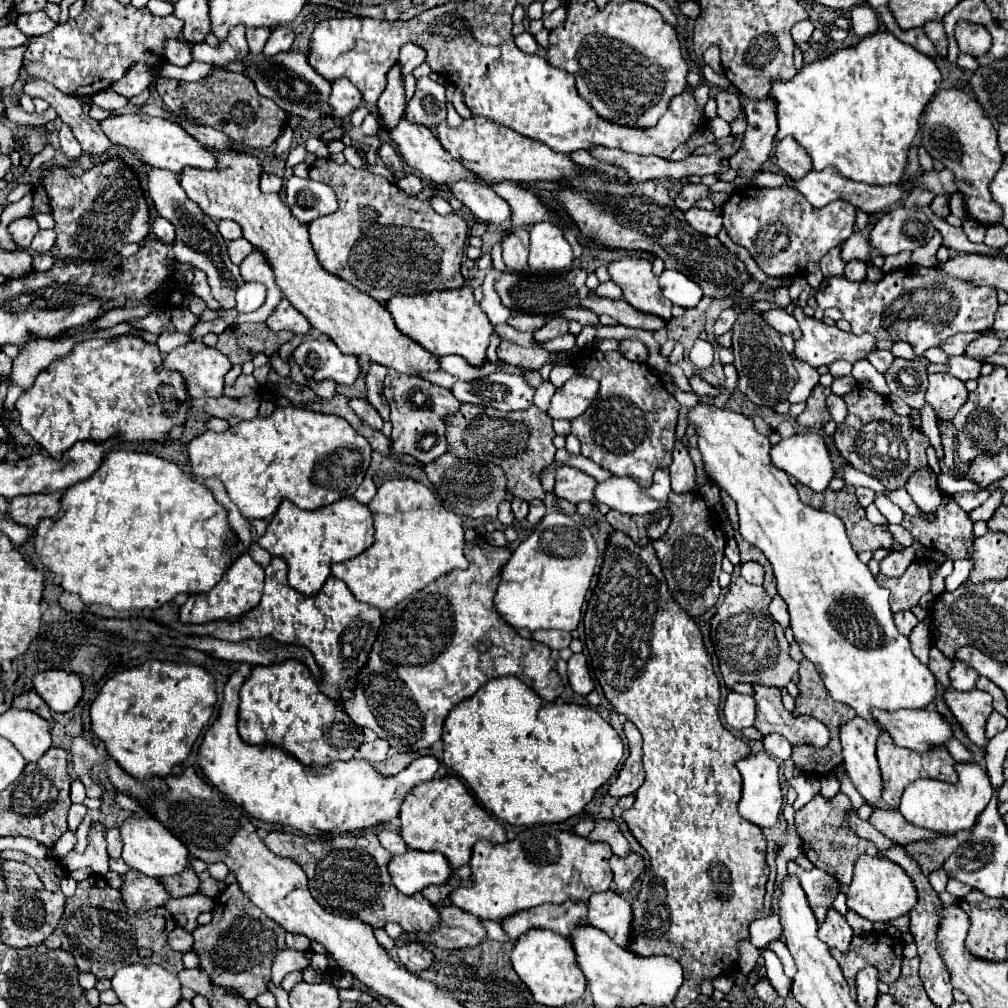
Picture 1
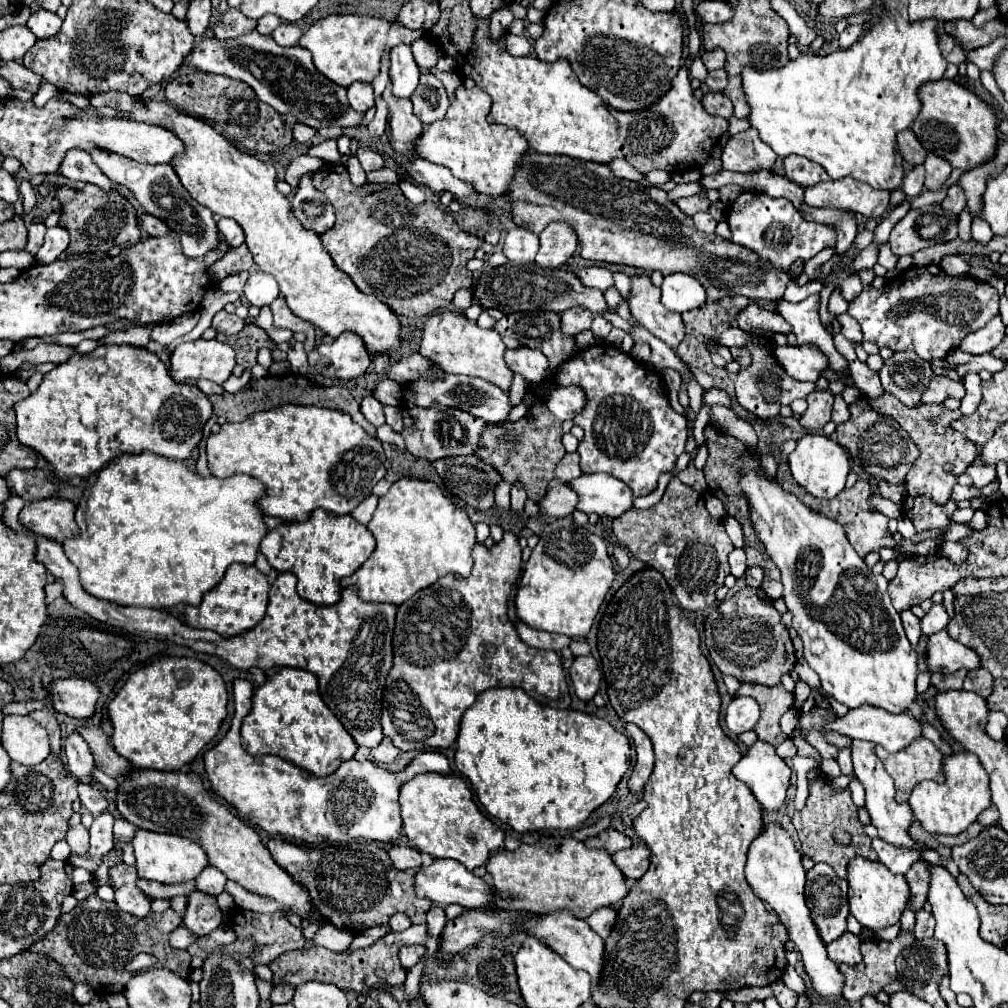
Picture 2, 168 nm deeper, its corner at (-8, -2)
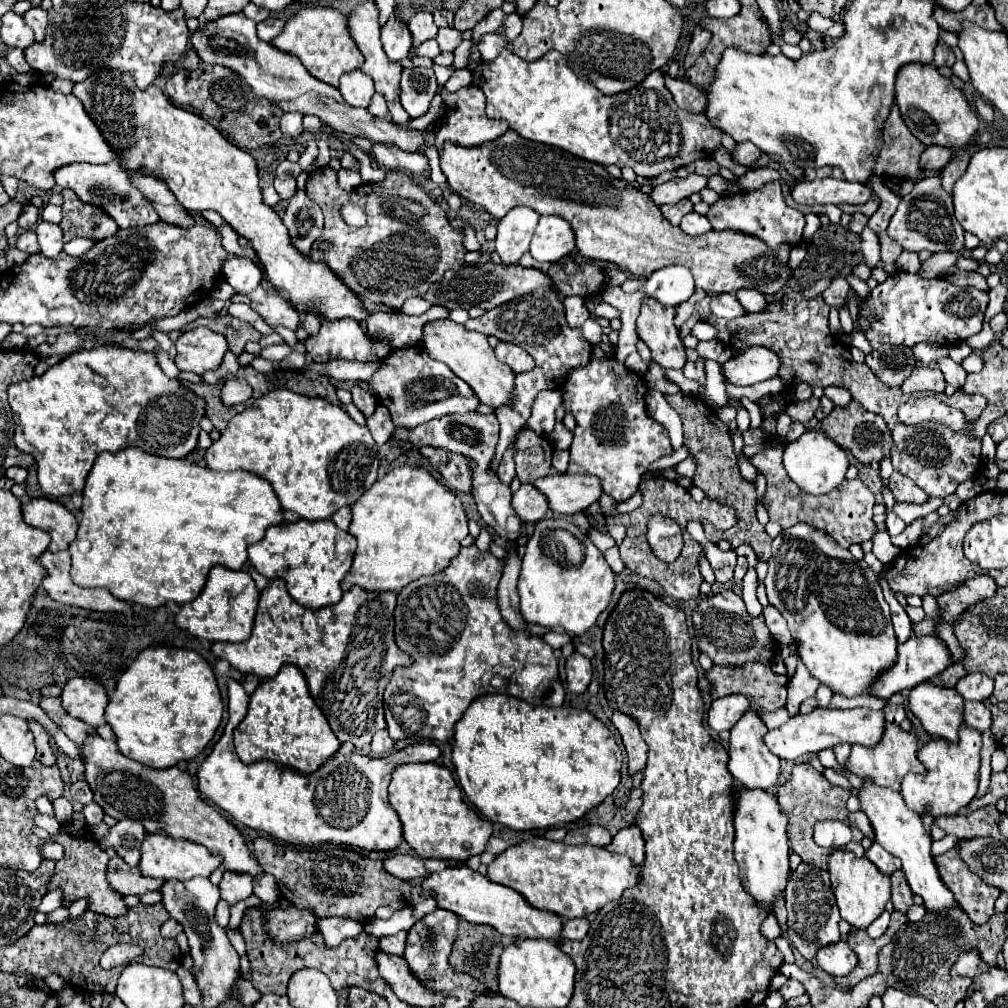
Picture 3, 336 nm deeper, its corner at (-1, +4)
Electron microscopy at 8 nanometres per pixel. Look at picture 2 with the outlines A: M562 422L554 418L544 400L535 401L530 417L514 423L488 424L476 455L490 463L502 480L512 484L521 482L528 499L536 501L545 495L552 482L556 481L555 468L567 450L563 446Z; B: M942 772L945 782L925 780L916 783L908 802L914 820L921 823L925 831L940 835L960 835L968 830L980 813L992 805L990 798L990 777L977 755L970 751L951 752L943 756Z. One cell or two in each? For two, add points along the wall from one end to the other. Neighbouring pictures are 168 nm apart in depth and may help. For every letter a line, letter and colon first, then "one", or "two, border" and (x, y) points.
A: one
B: one

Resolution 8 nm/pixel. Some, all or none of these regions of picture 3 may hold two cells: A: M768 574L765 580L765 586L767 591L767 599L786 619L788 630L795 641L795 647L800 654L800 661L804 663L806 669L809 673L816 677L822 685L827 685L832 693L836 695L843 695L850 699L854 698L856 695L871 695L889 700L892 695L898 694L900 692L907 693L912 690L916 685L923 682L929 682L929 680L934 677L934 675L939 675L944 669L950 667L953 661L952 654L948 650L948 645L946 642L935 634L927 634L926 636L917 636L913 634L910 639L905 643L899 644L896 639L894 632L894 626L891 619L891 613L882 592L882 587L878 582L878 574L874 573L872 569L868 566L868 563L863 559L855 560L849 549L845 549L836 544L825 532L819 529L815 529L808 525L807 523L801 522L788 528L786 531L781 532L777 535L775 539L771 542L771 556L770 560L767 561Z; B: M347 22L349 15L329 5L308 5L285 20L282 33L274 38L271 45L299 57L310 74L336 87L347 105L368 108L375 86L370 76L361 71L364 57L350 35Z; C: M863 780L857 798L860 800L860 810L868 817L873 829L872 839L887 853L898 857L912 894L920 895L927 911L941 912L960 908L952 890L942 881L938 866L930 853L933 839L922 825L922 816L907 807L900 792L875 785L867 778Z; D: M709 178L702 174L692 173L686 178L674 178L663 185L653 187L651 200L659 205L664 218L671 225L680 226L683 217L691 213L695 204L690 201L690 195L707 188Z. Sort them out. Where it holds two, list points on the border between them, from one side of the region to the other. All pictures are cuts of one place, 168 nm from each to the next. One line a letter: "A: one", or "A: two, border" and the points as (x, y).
A: two, border (899, 644), (896, 649), (897, 657), (895, 662), (877, 679), (871, 688), (872, 695)
B: two, border (360, 69), (346, 72), (339, 79), (337, 88)
C: one
D: two, border (688, 198), (682, 198), (676, 203), (664, 203), (660, 206)

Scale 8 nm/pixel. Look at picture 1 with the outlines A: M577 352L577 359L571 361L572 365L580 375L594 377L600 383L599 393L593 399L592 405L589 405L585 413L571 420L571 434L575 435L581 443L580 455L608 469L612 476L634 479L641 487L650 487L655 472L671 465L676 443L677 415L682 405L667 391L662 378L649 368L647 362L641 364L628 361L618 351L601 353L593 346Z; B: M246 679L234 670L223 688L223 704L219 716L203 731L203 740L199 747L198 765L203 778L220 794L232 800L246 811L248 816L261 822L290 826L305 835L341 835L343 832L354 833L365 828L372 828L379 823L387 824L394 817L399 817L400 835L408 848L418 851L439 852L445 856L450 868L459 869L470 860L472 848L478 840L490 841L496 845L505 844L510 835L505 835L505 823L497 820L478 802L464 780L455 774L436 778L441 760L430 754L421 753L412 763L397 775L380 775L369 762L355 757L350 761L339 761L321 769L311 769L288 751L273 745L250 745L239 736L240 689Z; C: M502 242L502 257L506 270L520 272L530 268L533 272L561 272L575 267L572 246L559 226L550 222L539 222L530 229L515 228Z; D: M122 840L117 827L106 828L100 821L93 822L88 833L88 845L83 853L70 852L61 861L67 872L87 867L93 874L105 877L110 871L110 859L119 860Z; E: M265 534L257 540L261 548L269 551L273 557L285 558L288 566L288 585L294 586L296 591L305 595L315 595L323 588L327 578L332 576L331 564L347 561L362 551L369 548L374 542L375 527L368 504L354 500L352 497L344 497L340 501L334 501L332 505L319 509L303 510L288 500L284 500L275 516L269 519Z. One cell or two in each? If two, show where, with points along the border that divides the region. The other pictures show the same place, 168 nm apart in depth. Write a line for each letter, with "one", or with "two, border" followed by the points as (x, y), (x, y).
A: one
B: two, border (433, 777), (431, 780), (422, 782), (406, 796), (400, 805), (398, 816)
C: two, border (529, 229), (529, 248), (528, 267)
D: two, border (106, 828), (104, 832), (105, 847), (110, 858)
E: one

